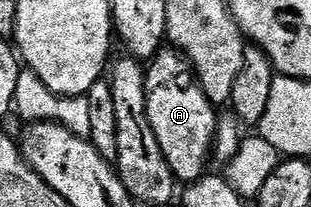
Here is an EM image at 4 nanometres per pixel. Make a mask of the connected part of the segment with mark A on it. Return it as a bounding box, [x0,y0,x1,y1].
[144,49,218,184]

